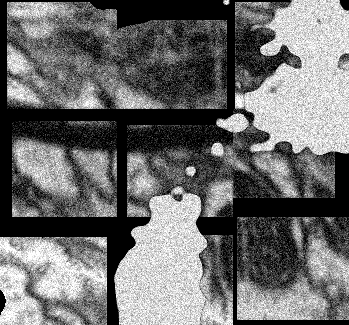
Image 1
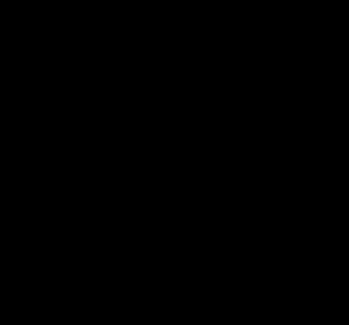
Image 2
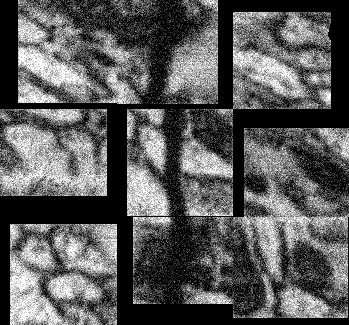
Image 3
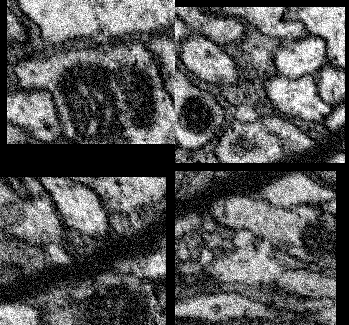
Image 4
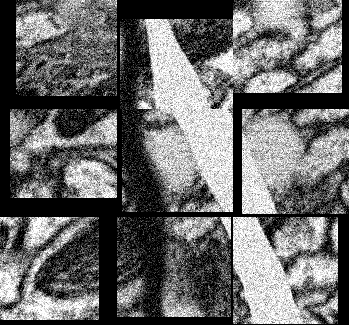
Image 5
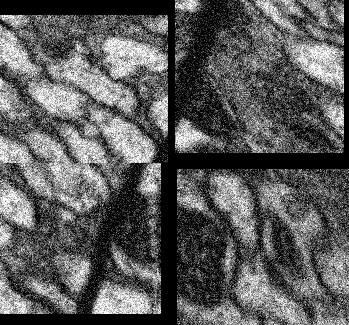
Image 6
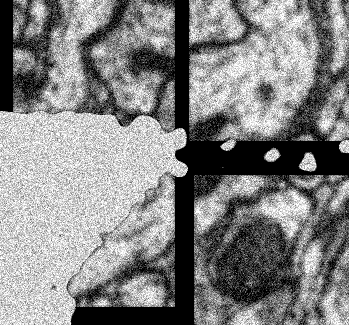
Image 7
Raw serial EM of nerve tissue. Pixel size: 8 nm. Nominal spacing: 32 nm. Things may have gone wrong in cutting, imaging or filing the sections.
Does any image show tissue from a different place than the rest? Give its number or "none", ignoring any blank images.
7

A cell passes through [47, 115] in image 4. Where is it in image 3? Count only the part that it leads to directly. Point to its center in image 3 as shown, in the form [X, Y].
[294, 303]

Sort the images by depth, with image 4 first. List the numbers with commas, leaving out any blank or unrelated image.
4, 6, 1, 5, 3

